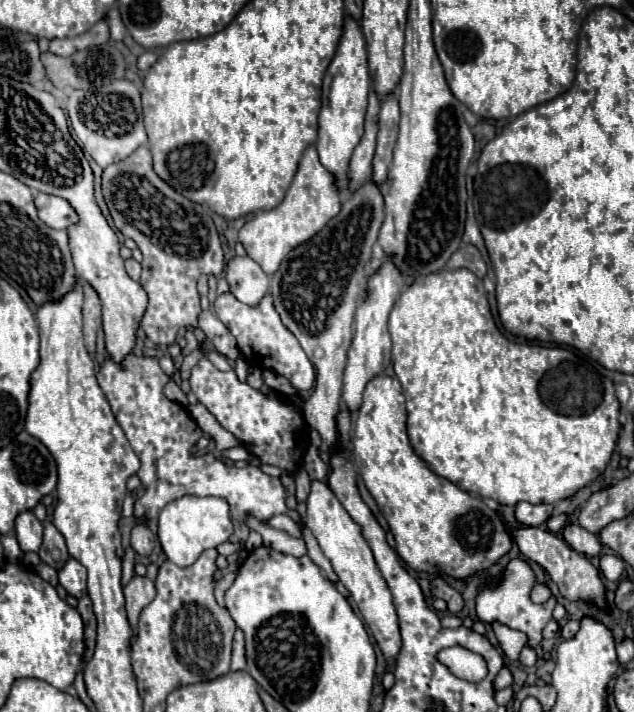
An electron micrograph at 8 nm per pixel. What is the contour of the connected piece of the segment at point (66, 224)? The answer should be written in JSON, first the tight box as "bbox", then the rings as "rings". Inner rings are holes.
{"bbox":[34,192,78,230],"rings":[[[40,192],[36,194],[34,202],[40,220],[54,230],[68,230],[74,222],[78,222],[78,214],[74,214],[74,208],[64,198]]]}

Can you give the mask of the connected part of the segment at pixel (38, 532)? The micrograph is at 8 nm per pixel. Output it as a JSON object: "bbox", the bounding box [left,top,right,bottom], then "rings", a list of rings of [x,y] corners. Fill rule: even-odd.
{"bbox":[14,512,42,552],"rings":[[[22,512],[16,518],[16,530],[14,530],[18,544],[24,552],[38,552],[42,546],[42,522],[34,516],[34,512]]]}

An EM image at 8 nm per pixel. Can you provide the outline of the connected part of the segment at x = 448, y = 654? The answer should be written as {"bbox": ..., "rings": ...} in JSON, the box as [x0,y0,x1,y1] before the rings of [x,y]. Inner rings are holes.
{"bbox":[438,646,488,682],"rings":[[[452,646],[438,652],[438,660],[458,678],[480,682],[488,673],[484,660],[478,654],[472,654],[470,650],[464,650],[460,646]]]}

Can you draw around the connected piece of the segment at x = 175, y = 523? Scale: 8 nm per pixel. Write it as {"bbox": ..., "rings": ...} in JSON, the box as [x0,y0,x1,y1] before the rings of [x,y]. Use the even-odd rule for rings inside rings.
{"bbox":[158,496,232,566],"rings":[[[182,496],[166,504],[158,516],[158,540],[164,554],[176,566],[190,566],[196,562],[202,550],[216,548],[226,542],[232,534],[230,508],[224,498],[200,498],[200,496]]]}

